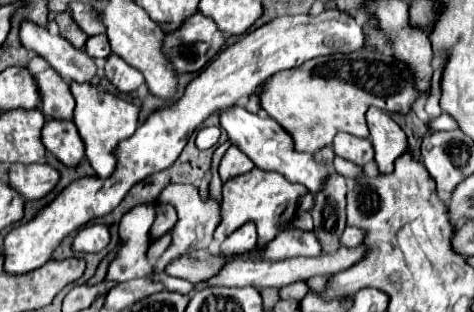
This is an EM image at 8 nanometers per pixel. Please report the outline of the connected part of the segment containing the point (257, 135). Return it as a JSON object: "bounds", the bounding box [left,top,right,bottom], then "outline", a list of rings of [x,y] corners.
{"bounds":[219,105,329,193],"outline":[[[233,105],[219,113],[219,125],[221,125],[221,129],[225,129],[229,141],[233,145],[237,145],[257,167],[261,167],[265,171],[277,171],[277,173],[285,175],[287,181],[305,185],[311,193],[317,193],[321,189],[325,177],[329,175],[329,169],[325,165],[317,165],[309,153],[297,153],[293,149],[293,141],[291,141],[289,133],[285,133],[285,129],[281,125],[277,125],[271,117],[261,117],[261,115],[249,113],[247,109],[243,109],[239,105]]]}

